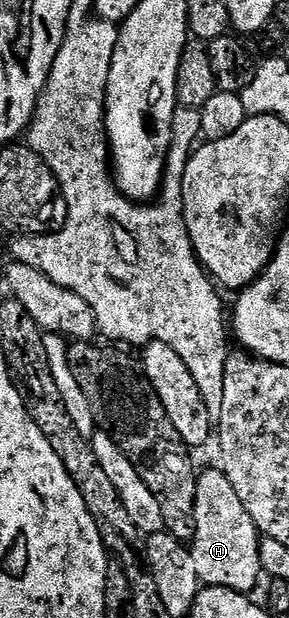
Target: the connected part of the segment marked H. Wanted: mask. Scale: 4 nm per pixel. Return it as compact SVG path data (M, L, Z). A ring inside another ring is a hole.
M223 469L216 471L201 470L196 477L196 504L194 505L194 537L190 541L190 550L194 557L194 569L198 569L201 584L208 587L226 587L231 591L252 593L256 582L262 579L260 565L261 534L256 529L256 522L246 513L246 505L238 497L234 485L226 477Z

